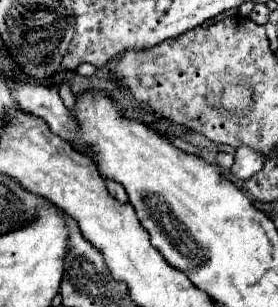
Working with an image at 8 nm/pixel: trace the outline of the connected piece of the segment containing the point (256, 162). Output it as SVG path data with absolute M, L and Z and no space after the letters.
M238 147L236 155L234 155L234 165L230 169L230 173L240 179L246 181L250 179L254 173L258 173L262 169L262 157L248 147Z

